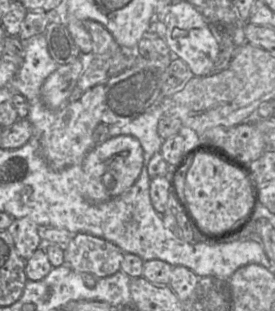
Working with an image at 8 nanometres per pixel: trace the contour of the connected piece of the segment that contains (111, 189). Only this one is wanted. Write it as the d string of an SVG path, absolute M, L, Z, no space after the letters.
M130 135L110 137L91 149L82 163L82 195L92 204L109 201L127 191L139 178L143 167L143 149Z

